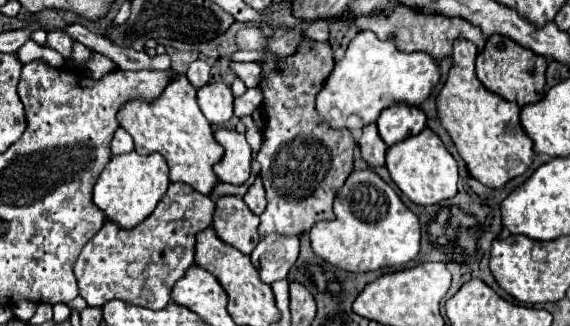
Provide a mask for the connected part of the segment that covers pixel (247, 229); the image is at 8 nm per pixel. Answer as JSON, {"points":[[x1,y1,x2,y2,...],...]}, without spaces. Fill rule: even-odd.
{"points":[[219,197,213,227,219,237,239,249,245,255,251,255,259,243,257,233,259,217,247,209,247,203,241,197]]}

